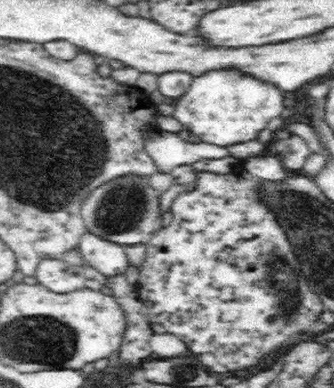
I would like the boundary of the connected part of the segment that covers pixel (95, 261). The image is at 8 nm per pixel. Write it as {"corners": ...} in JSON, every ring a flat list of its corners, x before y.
{"corners":[[88,232,82,236,77,249,81,251,83,260,104,277,124,276,126,269,130,267,125,246,104,241]]}

